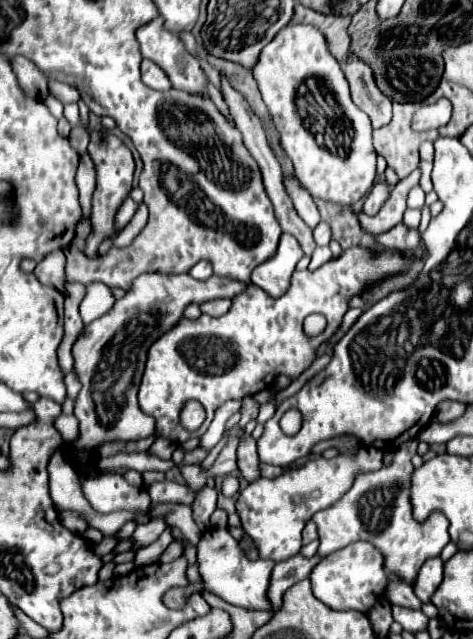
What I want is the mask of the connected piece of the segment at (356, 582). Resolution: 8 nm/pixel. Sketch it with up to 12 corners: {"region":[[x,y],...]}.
{"region":[[354,542],[322,558],[314,594],[368,612],[382,596],[382,554]]}

